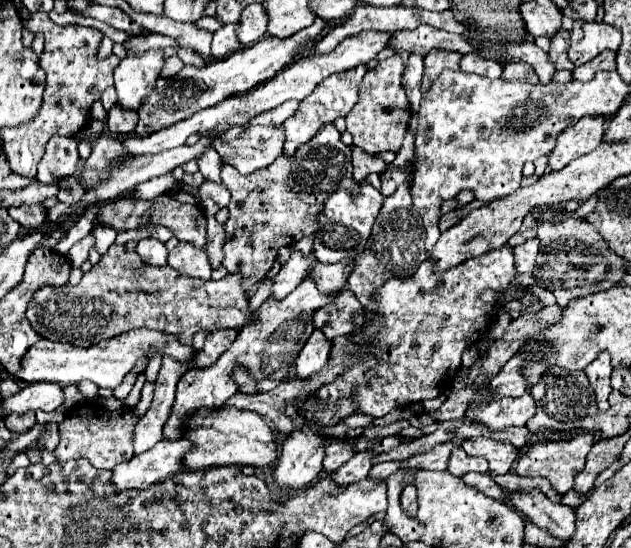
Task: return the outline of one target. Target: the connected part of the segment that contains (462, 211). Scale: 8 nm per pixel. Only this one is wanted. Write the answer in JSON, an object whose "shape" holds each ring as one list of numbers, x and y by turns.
{"shape":[[474,200,474,202,470,202,468,206,462,206,462,208,458,208,458,210,452,210,452,212,448,212,448,214,444,214,442,218,440,218,440,230,444,232,444,230,448,230,450,226,454,226,454,224,458,224,466,214,470,214,474,208,480,208,480,206,484,206,484,202,478,202,478,200]]}

